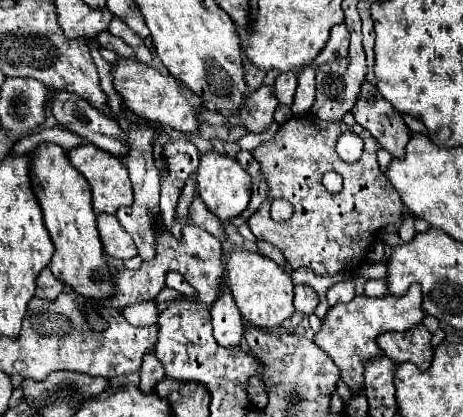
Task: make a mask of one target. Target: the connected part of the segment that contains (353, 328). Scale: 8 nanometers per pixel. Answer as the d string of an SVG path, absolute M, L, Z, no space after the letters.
M415 283L409 287L405 295L383 295L383 297L365 297L359 295L349 303L341 303L329 309L323 319L321 331L315 335L315 343L335 361L341 371L341 379L349 385L351 391L359 391L363 387L363 363L383 351L377 345L377 335L383 331L407 331L415 325L421 325L423 311L423 293L421 285Z

